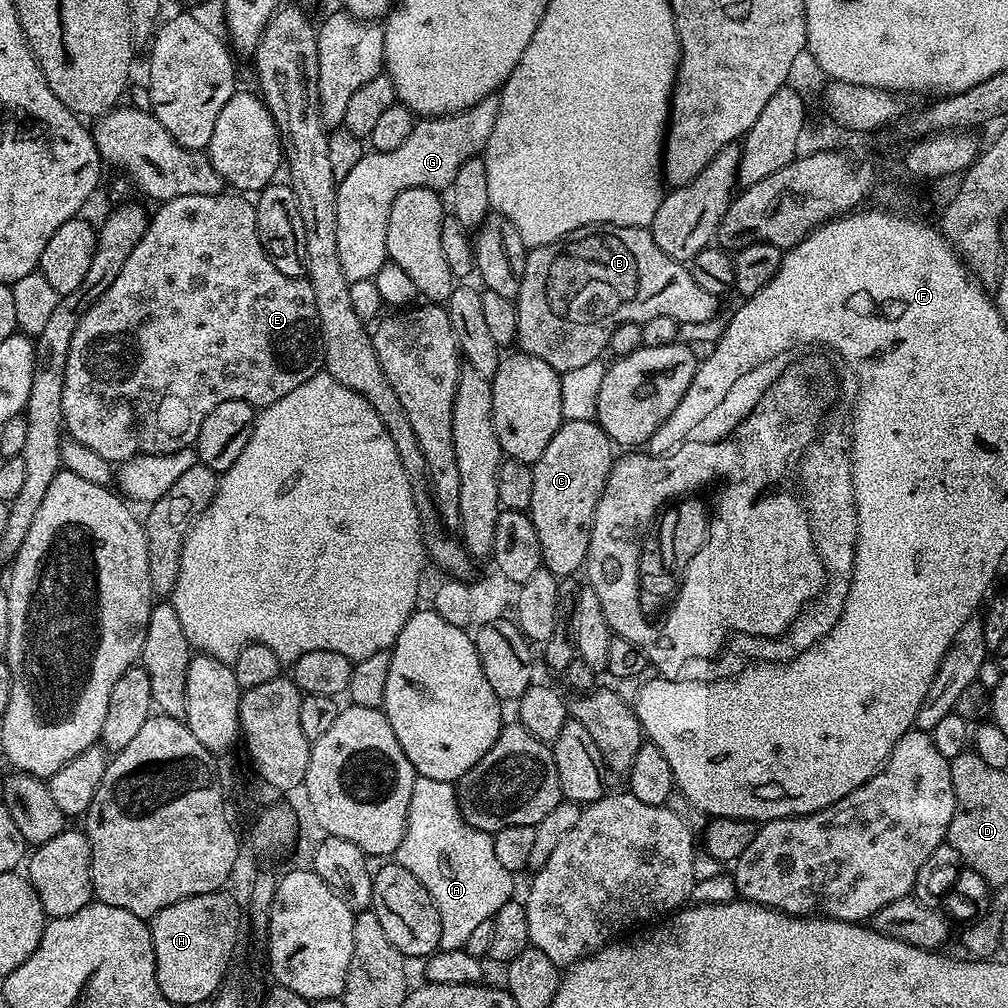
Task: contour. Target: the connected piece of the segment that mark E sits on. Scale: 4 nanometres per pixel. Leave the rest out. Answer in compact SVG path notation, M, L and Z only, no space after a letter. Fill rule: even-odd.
M186 194L186 198L163 201L157 207L160 209L151 213L147 230L142 234L138 246L130 250L130 258L126 258L122 270L118 270L118 278L110 282L108 289L76 323L74 336L70 338L70 352L66 354L62 414L67 435L82 442L82 446L90 446L94 454L113 462L123 462L132 460L135 456L166 454L192 448L206 414L210 414L210 410L214 410L218 402L241 400L259 410L278 402L278 398L286 398L290 390L302 386L302 382L321 371L324 343L318 322L318 306L314 306L314 290L310 282L306 278L282 274L282 270L274 267L274 262L270 262L270 258L262 250L262 242L258 238L255 203L243 195L232 195L236 196Z

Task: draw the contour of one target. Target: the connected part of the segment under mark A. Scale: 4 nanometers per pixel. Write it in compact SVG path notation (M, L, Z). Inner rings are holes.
M417 776L414 782L414 794L410 794L410 810L408 821L402 842L394 853L395 863L401 864L430 894L434 906L438 910L438 918L442 922L442 936L440 938L439 951L458 950L464 947L466 938L482 922L491 920L507 900L513 899L512 880L513 873L498 862L494 855L493 833L485 832L480 836L482 830L471 828L462 818L460 807L456 801L456 789L447 780L431 780L425 776Z

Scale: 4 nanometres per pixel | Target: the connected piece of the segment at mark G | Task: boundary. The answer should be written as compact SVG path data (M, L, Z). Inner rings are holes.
M493 94L449 116L417 119L410 138L394 150L365 151L362 159L355 163L336 189L338 262L342 262L342 274L346 274L348 281L371 280L389 261L386 226L390 222L390 206L394 206L398 194L411 188L451 188L462 162L483 153L486 142L490 142L494 122L498 122L499 109L500 97Z

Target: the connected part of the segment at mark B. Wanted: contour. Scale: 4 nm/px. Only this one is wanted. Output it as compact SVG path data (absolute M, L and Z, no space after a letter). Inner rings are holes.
M617 224L579 228L573 232L567 232L559 240L531 249L524 258L524 269L520 275L520 292L516 295L515 301L518 310L516 344L519 351L530 354L534 358L542 358L542 362L546 362L553 370L561 374L570 370L578 370L578 366L586 366L586 362L600 360L605 355L610 342L610 334L614 334L614 330L620 324L626 322L645 324L650 318L658 318L659 316L674 318L681 326L704 324L715 314L716 304L718 304L717 297L706 294L706 290L702 290L702 286L698 286L698 282L694 282L691 271L681 261L670 258L662 250L658 250L658 242L654 242L648 228L623 228Z

